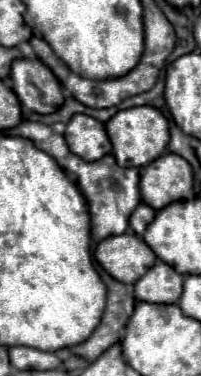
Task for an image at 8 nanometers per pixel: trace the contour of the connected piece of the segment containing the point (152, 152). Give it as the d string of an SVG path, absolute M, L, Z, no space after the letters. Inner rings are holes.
M134 106L128 110L116 112L108 122L106 122L106 132L112 142L112 152L124 168L128 166L146 166L152 160L156 160L160 154L164 154L166 144L170 140L168 134L168 120L162 116L160 110L152 106Z

